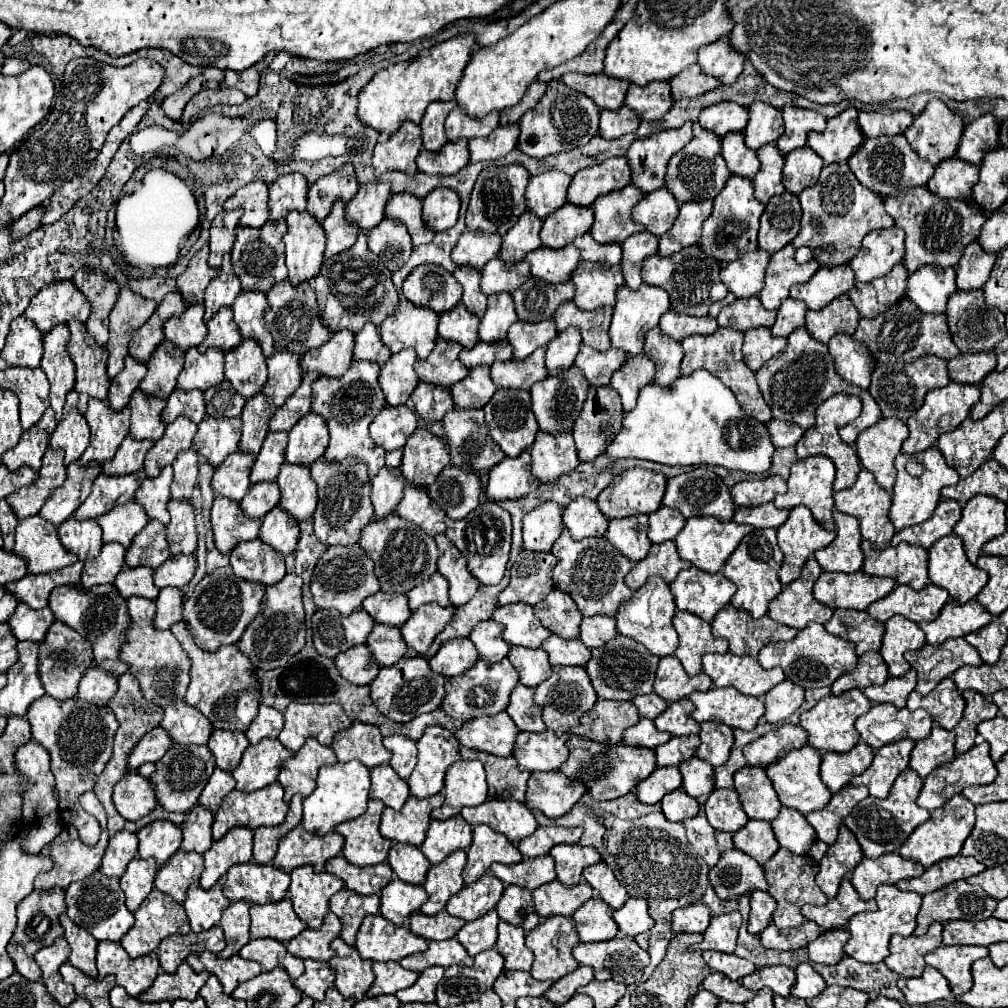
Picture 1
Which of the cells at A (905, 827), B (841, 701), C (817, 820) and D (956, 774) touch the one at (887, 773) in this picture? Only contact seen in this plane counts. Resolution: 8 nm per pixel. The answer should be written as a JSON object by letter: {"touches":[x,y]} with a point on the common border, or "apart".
{"A":{"touches":[890,787]},"B":"apart","C":{"touches":[860,785]},"D":"apart"}

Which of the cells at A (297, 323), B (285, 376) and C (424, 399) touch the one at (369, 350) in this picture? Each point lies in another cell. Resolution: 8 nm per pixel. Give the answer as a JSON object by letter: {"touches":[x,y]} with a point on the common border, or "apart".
{"A":"apart","B":"apart","C":"apart"}

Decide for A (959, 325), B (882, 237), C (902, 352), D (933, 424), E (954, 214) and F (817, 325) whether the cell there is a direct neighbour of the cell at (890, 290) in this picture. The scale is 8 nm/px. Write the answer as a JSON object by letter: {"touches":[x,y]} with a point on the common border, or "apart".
{"A":"apart","B":{"touches":[881,276]},"C":{"touches":[885,310]},"D":"apart","E":{"touches":[906,267]},"F":{"touches":[854,305]}}

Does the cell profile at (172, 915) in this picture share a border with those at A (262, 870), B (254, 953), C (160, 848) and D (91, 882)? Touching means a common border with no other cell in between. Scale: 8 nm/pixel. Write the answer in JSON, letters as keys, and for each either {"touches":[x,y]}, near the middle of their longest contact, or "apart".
{"A":"apart","B":"apart","C":"apart","D":{"touches":[131,926]}}

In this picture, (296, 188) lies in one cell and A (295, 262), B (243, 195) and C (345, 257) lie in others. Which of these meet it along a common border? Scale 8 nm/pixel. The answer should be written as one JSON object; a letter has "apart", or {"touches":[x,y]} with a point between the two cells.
{"A":{"touches":[294,209]},"B":{"touches":[267,202]},"C":"apart"}

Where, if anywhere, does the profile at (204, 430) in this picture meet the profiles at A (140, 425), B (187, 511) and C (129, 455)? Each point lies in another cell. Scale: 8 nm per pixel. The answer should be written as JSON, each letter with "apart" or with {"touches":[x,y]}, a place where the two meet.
{"A":"apart","B":"apart","C":"apart"}

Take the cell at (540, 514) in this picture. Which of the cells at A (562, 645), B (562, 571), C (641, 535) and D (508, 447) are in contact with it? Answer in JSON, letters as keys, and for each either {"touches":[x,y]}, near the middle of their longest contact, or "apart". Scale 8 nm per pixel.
{"A":"apart","B":{"touches":[556,539]},"C":"apart","D":"apart"}

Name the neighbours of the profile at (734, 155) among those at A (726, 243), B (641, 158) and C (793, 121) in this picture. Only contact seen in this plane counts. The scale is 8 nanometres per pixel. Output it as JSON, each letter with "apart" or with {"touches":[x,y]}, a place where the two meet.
{"A":{"touches":[742,176]},"B":"apart","C":"apart"}

